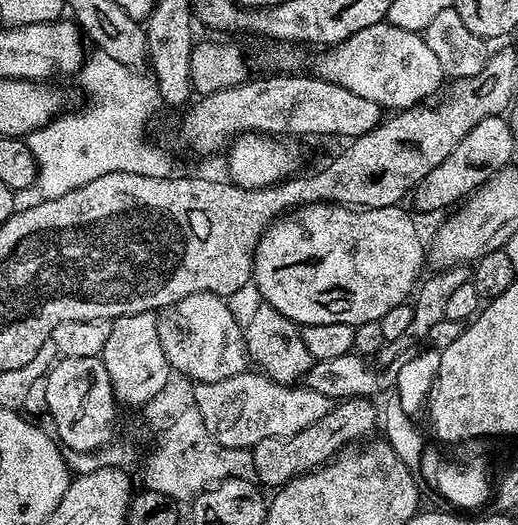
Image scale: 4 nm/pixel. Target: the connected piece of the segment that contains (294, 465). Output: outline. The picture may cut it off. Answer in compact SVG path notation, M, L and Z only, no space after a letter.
M347 398L331 405L324 420L316 420L316 424L304 428L304 432L296 432L296 436L260 440L260 444L250 450L254 461L254 478L263 487L281 488L293 478L299 478L301 474L316 470L319 466L325 466L330 459L335 458L351 444L361 443L367 436L373 435L370 433L377 422L379 425L380 410L372 403L370 398Z

